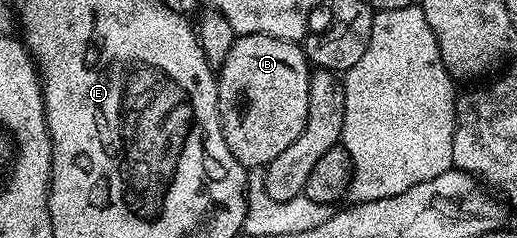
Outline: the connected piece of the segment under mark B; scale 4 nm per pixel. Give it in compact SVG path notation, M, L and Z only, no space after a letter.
M242 35L236 38L226 61L218 69L216 88L224 140L226 145L230 145L230 153L234 153L245 169L267 168L278 153L286 153L286 149L298 141L308 124L309 74L308 56L299 42L269 35Z

